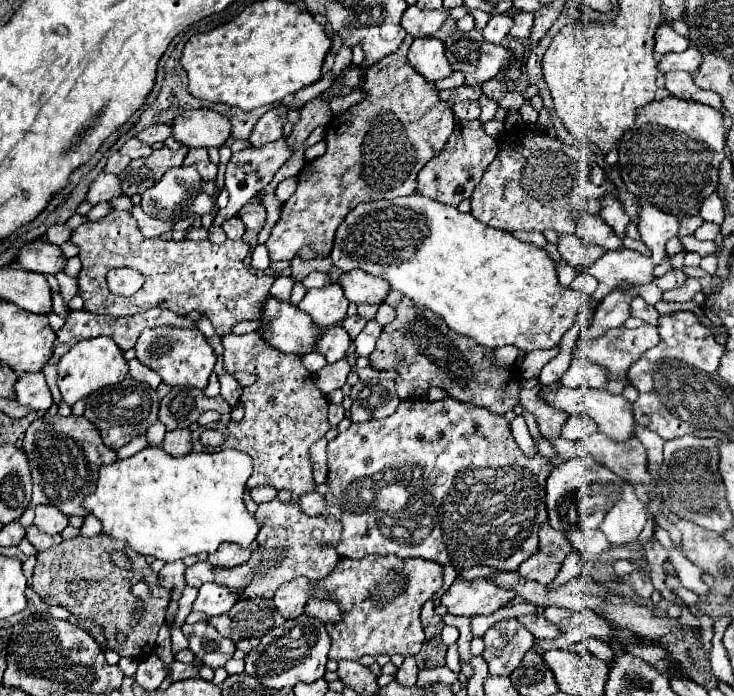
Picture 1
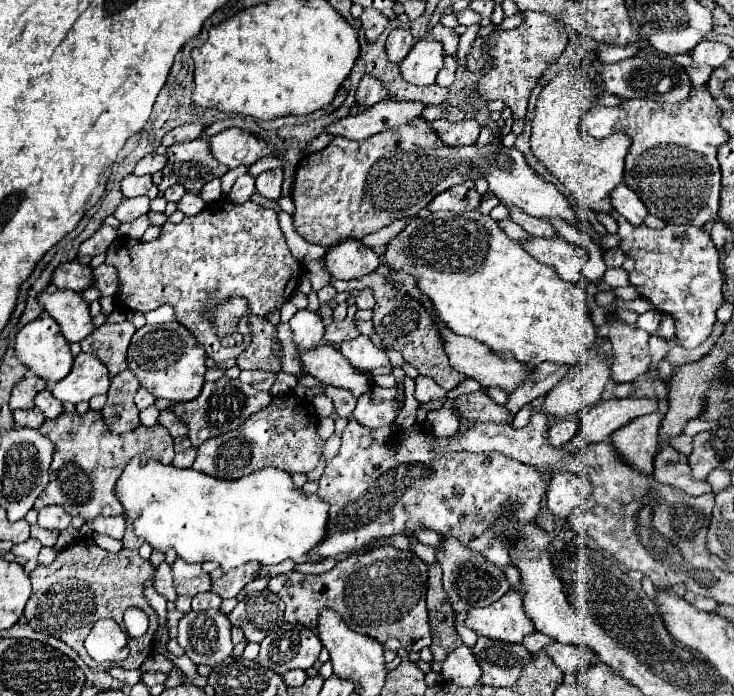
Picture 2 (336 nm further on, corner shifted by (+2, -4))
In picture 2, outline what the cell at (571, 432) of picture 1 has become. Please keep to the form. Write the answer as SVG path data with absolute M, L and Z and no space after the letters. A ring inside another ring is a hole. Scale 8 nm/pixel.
M558 419L548 429L550 445L552 447L560 447L560 445L568 443L568 439L578 431L578 427L580 427L580 421L578 419Z

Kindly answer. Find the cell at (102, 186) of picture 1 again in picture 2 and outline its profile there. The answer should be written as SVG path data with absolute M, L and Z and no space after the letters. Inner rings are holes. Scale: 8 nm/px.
M146 197L124 199L124 201L116 207L114 217L116 217L120 223L130 223L130 221L134 221L136 217L148 213L148 205L150 205L150 199L146 199Z

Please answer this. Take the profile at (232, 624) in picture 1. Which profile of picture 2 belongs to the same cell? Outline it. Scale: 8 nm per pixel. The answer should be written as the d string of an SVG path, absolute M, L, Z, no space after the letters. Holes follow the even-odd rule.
M264 589L248 593L226 617L234 627L242 629L248 641L260 643L270 631L276 631L284 623L282 613L282 599L270 589Z

